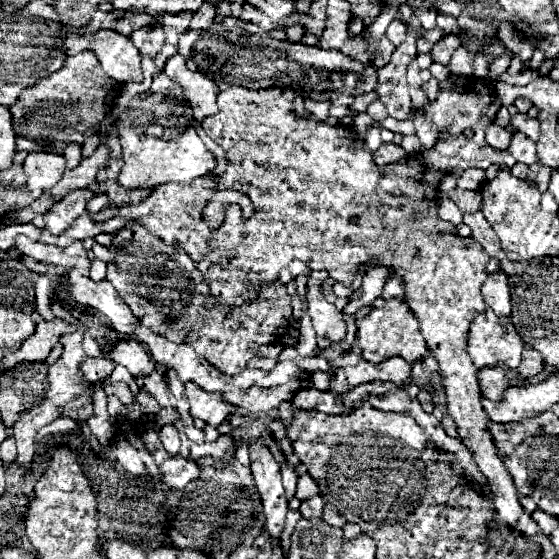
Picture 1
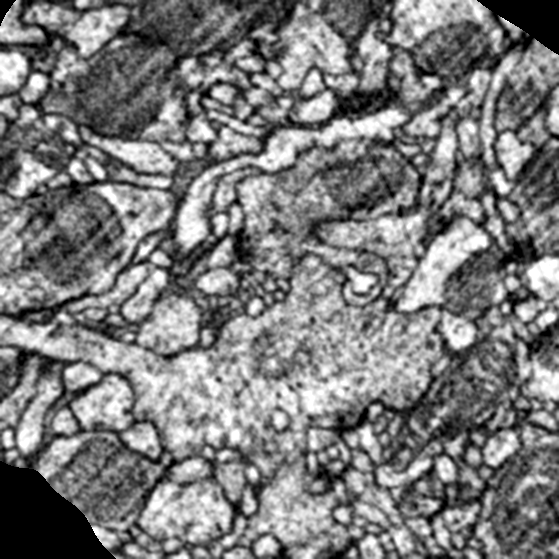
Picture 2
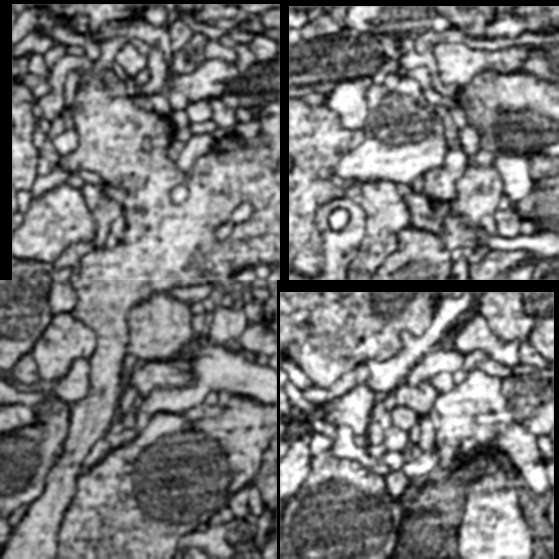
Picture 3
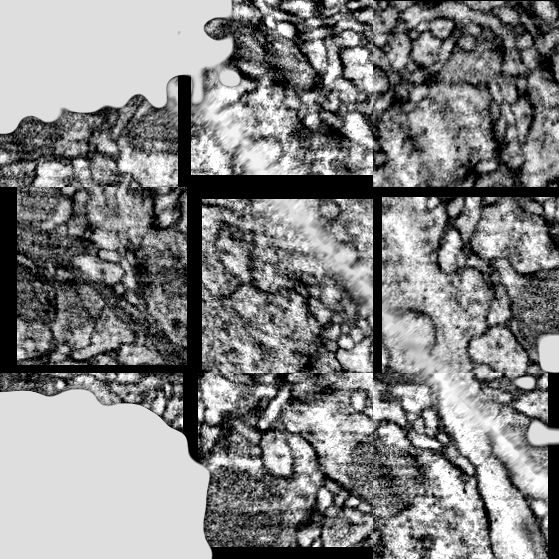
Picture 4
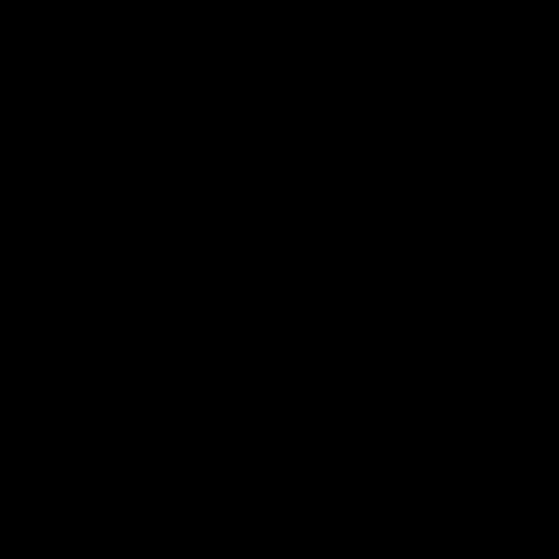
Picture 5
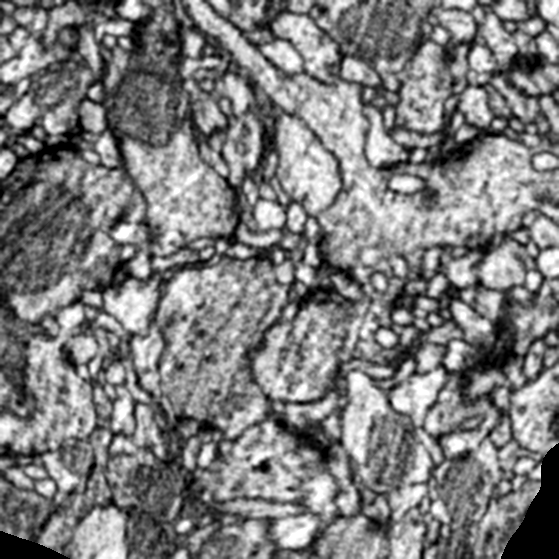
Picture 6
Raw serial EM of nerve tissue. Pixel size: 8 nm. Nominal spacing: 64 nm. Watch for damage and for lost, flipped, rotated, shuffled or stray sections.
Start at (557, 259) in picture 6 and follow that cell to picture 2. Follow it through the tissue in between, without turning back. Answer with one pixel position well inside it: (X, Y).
(369, 513)

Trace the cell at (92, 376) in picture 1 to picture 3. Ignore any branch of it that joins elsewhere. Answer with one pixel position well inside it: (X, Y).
(442, 384)

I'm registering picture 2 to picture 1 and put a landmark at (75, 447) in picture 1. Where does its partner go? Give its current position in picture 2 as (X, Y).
(266, 12)

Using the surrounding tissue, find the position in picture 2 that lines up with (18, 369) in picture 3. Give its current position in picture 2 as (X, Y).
(58, 427)

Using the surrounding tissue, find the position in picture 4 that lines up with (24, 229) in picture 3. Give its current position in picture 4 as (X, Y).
(548, 240)

